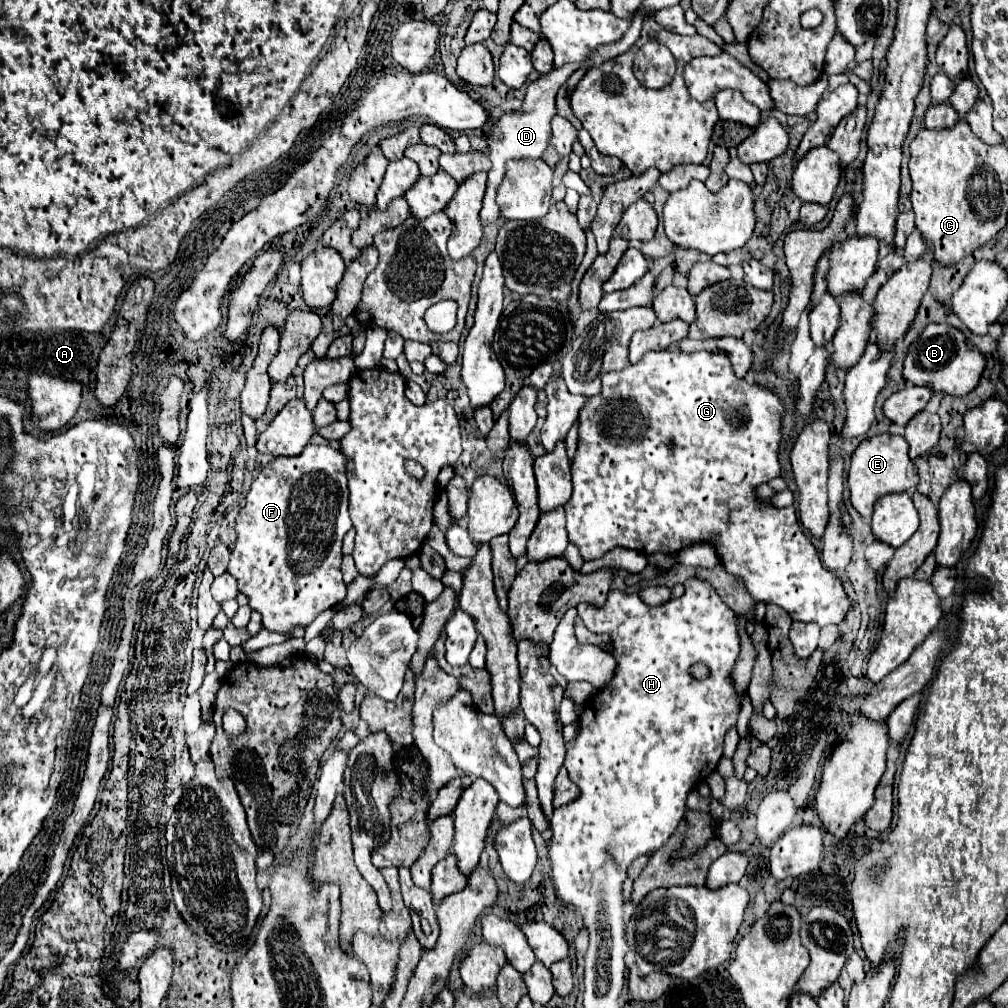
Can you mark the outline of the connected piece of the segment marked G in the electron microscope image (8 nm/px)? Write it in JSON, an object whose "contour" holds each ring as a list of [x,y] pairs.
{"contour":[[[677,348],[661,350],[661,352],[649,352],[639,364],[631,364],[623,368],[621,372],[607,372],[603,376],[603,390],[601,394],[593,396],[587,400],[587,404],[581,408],[579,414],[579,442],[577,442],[577,452],[571,464],[571,476],[573,476],[573,496],[565,504],[567,512],[567,532],[569,532],[569,542],[577,544],[581,548],[581,556],[585,560],[599,558],[603,552],[621,546],[621,548],[631,548],[643,554],[677,554],[681,548],[691,546],[695,542],[707,542],[707,540],[717,540],[717,554],[727,568],[729,574],[745,578],[745,586],[749,594],[757,602],[771,602],[781,606],[791,620],[797,622],[815,622],[819,626],[829,626],[829,624],[839,624],[847,610],[849,610],[849,600],[847,594],[843,592],[841,580],[823,568],[817,550],[813,548],[811,540],[803,532],[803,528],[797,522],[797,512],[793,506],[789,508],[775,508],[775,506],[759,506],[755,498],[755,486],[769,482],[771,478],[779,476],[781,464],[779,464],[779,440],[781,440],[781,412],[783,406],[779,398],[757,384],[751,384],[747,378],[737,378],[731,370],[729,358],[723,352],[693,352],[693,354],[683,354],[677,352]]]}

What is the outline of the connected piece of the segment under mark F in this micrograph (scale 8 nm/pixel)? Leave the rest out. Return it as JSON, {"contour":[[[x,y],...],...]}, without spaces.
{"contour":[[[309,444],[309,448],[305,448],[305,452],[301,452],[301,456],[295,456],[295,458],[275,458],[273,462],[269,462],[261,474],[253,480],[251,484],[251,490],[245,498],[245,506],[241,508],[241,512],[237,514],[237,520],[235,520],[235,532],[237,532],[237,540],[235,540],[235,548],[231,550],[231,562],[229,562],[229,568],[227,572],[237,578],[237,584],[239,584],[239,592],[247,594],[249,598],[249,606],[251,610],[257,610],[261,616],[263,616],[263,626],[271,632],[279,632],[279,634],[285,634],[287,638],[293,638],[291,632],[301,626],[301,628],[307,628],[321,610],[341,602],[345,598],[345,580],[341,576],[341,558],[343,558],[343,552],[341,552],[341,542],[343,542],[343,536],[349,532],[351,528],[351,518],[349,518],[349,512],[347,512],[347,506],[349,506],[349,488],[347,488],[347,458],[343,456],[343,452],[331,448],[331,446],[315,446],[315,444]]]}

